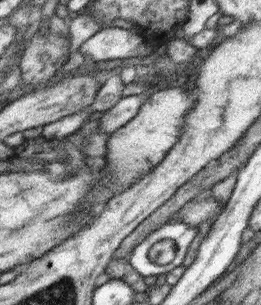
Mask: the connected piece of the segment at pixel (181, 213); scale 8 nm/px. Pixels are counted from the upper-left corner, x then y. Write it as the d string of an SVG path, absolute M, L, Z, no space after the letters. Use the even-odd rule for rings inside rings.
M205 192L205 194L186 202L167 221L176 220L177 222L184 222L197 229L200 222L206 221L206 219L210 219L212 223L222 209L223 207L220 208L218 200L214 200L209 192ZM174 214L176 214L176 217L173 217Z

